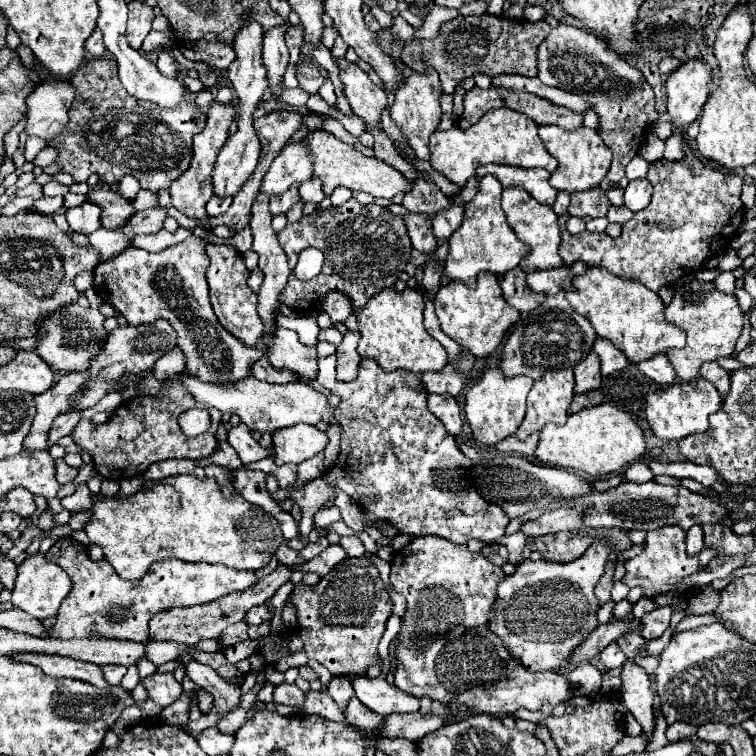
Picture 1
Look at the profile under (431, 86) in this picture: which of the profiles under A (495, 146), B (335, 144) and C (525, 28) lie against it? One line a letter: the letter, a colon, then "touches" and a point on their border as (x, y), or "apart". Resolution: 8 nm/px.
A: touches (428, 144)
B: apart
C: touches (436, 73)

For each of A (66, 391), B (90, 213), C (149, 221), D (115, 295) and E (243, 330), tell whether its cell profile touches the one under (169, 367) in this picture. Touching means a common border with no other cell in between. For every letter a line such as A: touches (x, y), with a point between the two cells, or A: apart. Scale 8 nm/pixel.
A: touches (162, 355)
B: apart
C: apart
D: touches (183, 356)
E: apart

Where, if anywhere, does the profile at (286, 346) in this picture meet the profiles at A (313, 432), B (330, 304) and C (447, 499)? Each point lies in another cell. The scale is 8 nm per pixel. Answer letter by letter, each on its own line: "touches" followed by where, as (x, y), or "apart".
A: apart
B: apart
C: touches (317, 366)

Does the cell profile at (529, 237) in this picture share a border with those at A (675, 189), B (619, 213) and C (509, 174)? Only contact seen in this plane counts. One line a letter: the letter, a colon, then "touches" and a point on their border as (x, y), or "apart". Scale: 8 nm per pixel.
A: touches (558, 250)
B: apart
C: touches (529, 194)

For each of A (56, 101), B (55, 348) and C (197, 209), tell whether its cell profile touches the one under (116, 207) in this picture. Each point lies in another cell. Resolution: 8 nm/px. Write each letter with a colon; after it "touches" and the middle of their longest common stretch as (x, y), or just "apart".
A: apart
B: apart
C: apart

